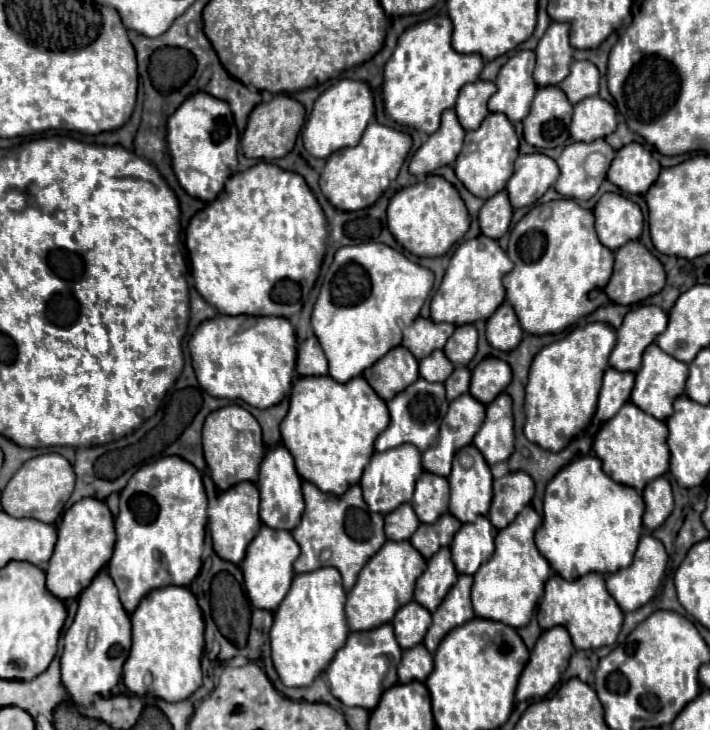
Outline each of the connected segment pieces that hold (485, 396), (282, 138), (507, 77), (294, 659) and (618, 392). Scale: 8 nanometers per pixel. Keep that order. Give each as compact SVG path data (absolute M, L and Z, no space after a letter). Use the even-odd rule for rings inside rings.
M486 356L474 370L472 370L472 382L470 382L470 394L476 400L482 400L482 404L490 404L494 396L506 390L510 384L512 372L510 366L494 356Z
M278 94L270 102L262 102L252 110L248 126L240 140L242 152L246 154L246 158L262 158L262 160L282 158L294 148L302 124L304 124L304 106L288 94Z
M532 50L516 52L498 72L496 94L488 102L490 112L502 112L510 122L518 122L526 116L530 100L536 92L532 70L536 66L536 54Z
M326 566L294 576L290 592L274 612L274 624L270 628L274 668L286 686L312 684L312 680L326 670L326 664L334 658L334 652L342 648L350 632L344 602L346 592L336 568Z
M608 368L604 372L600 388L596 418L610 420L610 416L614 416L622 408L622 404L630 400L632 386L634 386L634 372L620 372L616 368Z

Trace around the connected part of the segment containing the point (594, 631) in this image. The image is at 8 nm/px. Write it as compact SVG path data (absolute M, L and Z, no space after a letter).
M588 572L572 582L554 574L544 586L544 596L538 606L540 628L546 630L552 628L554 624L562 624L570 632L576 650L590 650L590 648L602 648L614 644L622 628L622 618L624 612L618 608L616 600L608 594L604 576L596 572Z

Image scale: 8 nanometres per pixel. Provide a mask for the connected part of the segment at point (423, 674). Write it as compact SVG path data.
M416 644L414 648L408 648L402 654L402 660L398 664L398 678L402 684L406 684L410 680L424 682L428 678L428 674L432 672L432 668L434 668L432 654L426 650L424 644Z

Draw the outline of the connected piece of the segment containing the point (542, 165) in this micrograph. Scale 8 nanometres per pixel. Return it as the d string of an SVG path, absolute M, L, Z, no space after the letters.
M520 154L514 164L514 174L508 180L506 192L514 208L532 206L556 182L558 164L546 154Z

